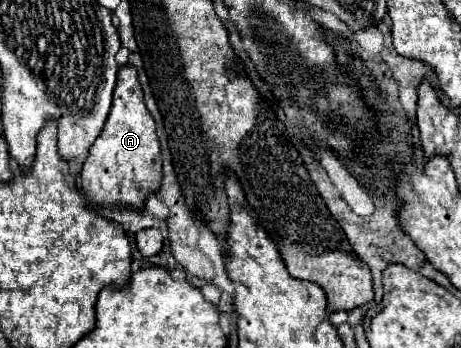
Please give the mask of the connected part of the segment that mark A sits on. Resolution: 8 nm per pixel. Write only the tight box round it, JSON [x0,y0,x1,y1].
[80,63,162,209]

